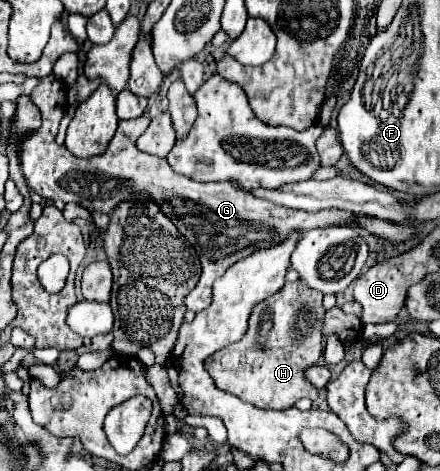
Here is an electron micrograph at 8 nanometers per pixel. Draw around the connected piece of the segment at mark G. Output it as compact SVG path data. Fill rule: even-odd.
M51 74L45 80L41 80L37 88L33 90L33 102L41 110L43 126L31 136L27 136L21 144L21 170L25 174L29 188L41 194L45 200L53 202L59 198L63 202L79 204L91 212L105 212L105 214L111 214L113 208L121 200L125 200L125 196L139 194L139 192L153 196L153 200L161 204L161 210L173 220L177 230L193 244L203 266L199 284L185 296L187 310L193 310L193 312L205 310L213 302L213 294L211 294L213 282L229 266L253 254L255 250L279 244L293 230L299 230L303 234L309 228L343 224L349 218L357 218L365 230L393 242L405 242L415 236L413 226L397 226L387 220L355 216L343 210L305 212L305 210L283 208L273 202L255 198L251 194L243 194L235 190L229 182L197 182L187 176L181 176L173 172L173 168L169 166L165 158L149 156L135 148L135 134L143 134L145 128L149 126L147 114L135 120L121 120L117 134L109 142L109 148L105 154L89 158L89 160L75 158L73 154L67 152L65 146L57 146L55 142L59 122L67 108L67 86L55 74Z

